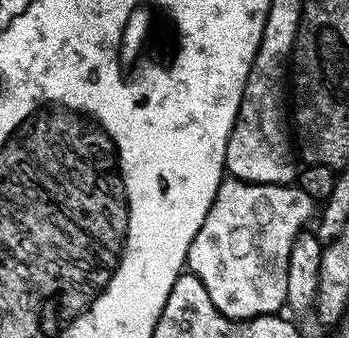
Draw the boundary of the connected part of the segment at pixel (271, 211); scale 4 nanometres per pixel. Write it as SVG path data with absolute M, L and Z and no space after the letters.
M228 176L219 184L217 195L213 199L213 203L209 207L209 215L205 215L205 223L201 223L201 227L197 231L197 235L193 235L193 243L187 252L186 268L197 279L201 279L201 283L205 287L205 291L209 291L209 299L213 299L213 307L217 307L217 311L221 311L221 315L225 315L231 321L248 321L251 317L264 317L270 313L278 314L287 303L287 280L289 279L289 257L293 251L293 243L298 239L299 234L304 232L307 220L314 218L317 213L317 202L309 195L305 195L305 191L299 188L298 184L290 185L251 185L248 181L239 181L233 176Z

